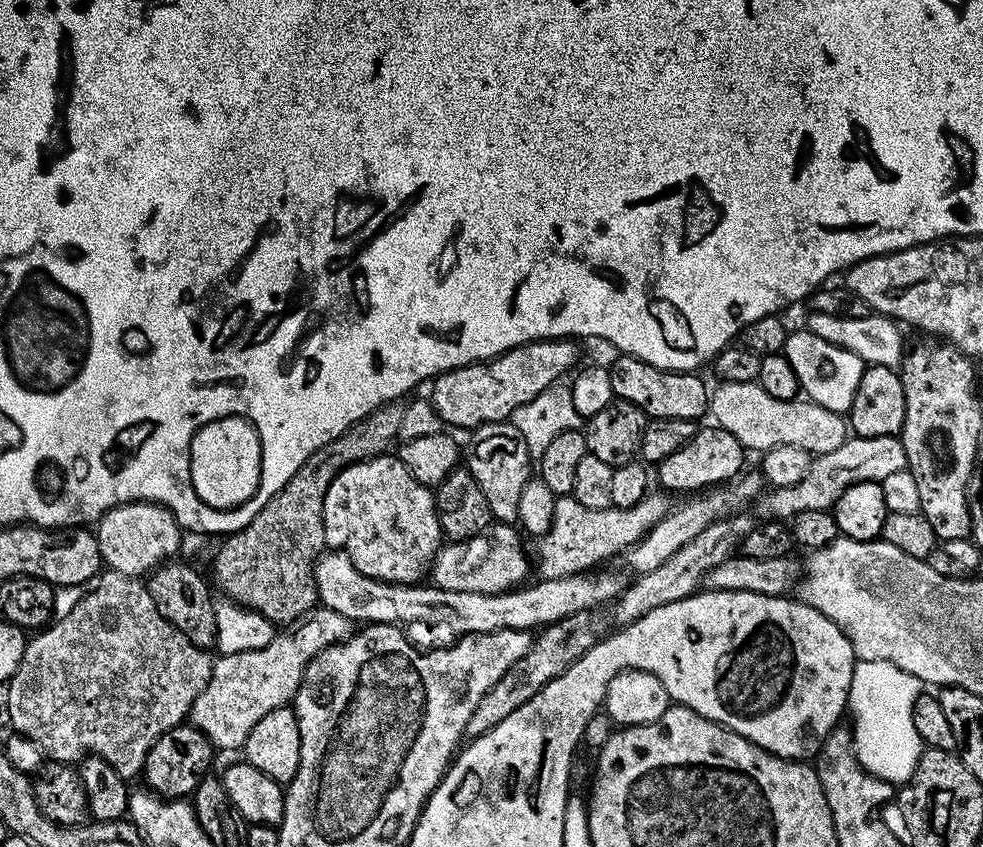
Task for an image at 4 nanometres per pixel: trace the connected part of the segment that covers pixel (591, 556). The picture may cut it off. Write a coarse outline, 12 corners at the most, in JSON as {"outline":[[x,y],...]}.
{"outline":[[649,494],[590,510],[556,497],[539,537],[540,572],[557,580],[635,546],[670,511]]}

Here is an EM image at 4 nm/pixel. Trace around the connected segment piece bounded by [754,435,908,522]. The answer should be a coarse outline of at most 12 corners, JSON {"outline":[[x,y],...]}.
{"outline":[[853,435],[802,482],[765,491],[755,515],[829,511],[858,482],[907,469],[899,436]]}

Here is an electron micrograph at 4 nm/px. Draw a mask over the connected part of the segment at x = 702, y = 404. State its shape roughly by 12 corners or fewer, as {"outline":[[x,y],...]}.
{"outline":[[623,354],[610,364],[614,397],[650,418],[699,421],[710,388]]}

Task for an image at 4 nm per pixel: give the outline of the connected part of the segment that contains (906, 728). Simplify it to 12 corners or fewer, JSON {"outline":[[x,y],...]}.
{"outline":[[857,660],[847,711],[861,767],[911,780],[925,744],[914,730],[922,681]]}

